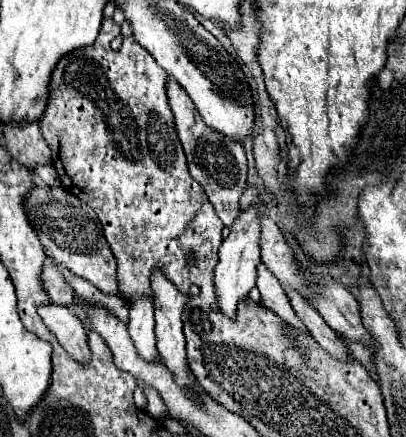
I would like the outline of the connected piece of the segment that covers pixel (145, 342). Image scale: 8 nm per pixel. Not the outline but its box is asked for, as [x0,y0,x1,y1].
[128,298,158,362]

